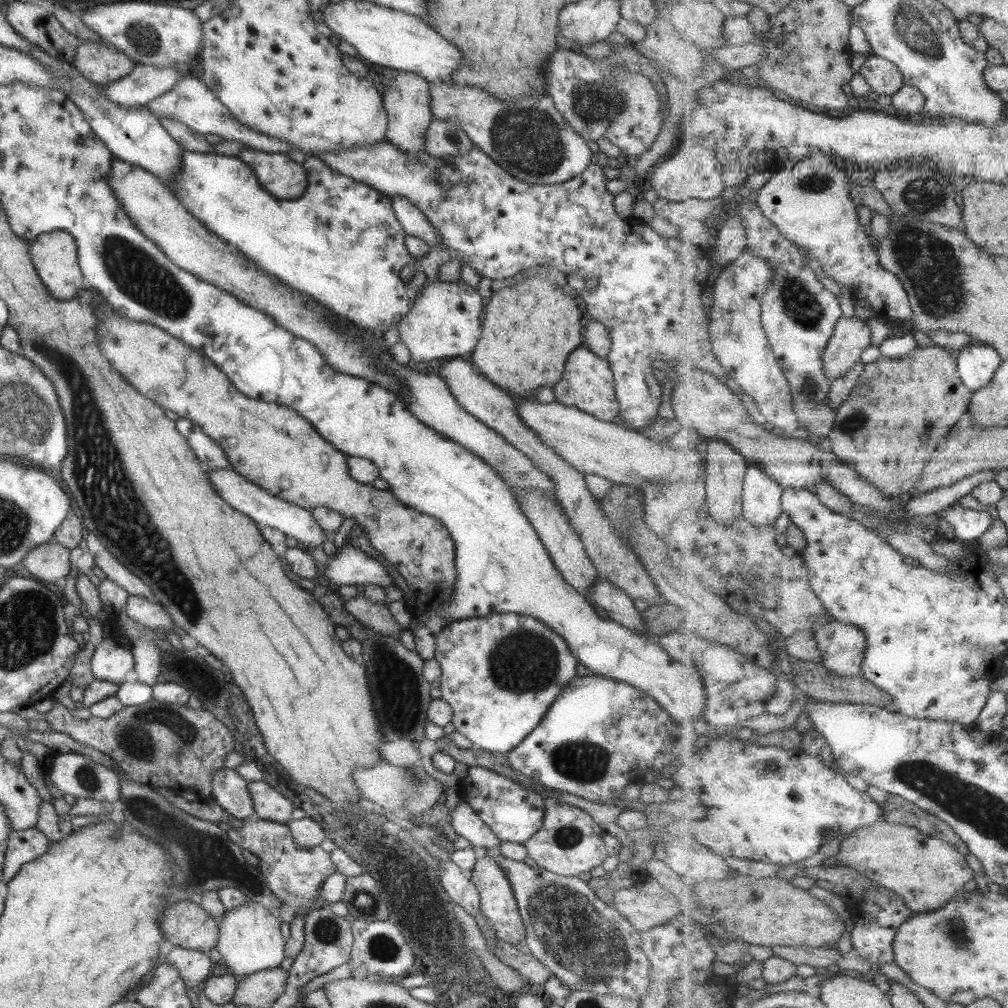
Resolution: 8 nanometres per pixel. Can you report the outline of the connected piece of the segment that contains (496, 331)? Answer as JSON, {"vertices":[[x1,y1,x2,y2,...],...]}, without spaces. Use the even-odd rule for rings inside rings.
{"vertices":[[532,272,495,291,484,310,471,364,477,374,505,390,516,401,534,399,537,388,550,387,559,381,568,354,582,344,580,313,572,297,566,296,553,282,534,278]]}

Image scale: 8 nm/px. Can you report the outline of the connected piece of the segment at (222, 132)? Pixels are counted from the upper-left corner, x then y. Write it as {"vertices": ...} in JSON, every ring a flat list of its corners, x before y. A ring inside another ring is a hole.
{"vertices":[[186,73,177,80,169,92,165,91,165,94,154,98,146,106,157,118,169,117,175,119,202,135,215,134,215,136,221,136,222,140,237,140,247,149,259,150,269,154,286,154,292,148,289,143,258,133,248,126,238,123,232,117,232,114,218,101,215,93,211,92,202,80]]}

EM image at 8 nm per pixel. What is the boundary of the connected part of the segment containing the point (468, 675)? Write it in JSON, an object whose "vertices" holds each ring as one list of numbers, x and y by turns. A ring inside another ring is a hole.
{"vertices":[[493,613,484,617,451,621,445,628,441,629,441,632,435,637,434,659,437,661,437,664,440,664,438,689,439,694,441,694,440,699,444,700,451,707,451,724,455,727,457,733,467,738,476,750,486,756,495,754,506,755,513,750,514,747,517,747,521,743,521,740,525,739,525,736,541,721,547,708,549,708,553,699,559,694,561,688,577,676,575,674,575,668,577,668,578,663,577,659,570,653,567,643,548,626,545,626,536,618,515,613]]}

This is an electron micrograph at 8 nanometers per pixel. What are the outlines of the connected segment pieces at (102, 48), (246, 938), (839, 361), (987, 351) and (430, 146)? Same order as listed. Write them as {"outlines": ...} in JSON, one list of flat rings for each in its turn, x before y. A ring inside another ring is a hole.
{"outlines":[[[106,41,81,42,70,65,89,82,103,86,123,78,135,62]],[[258,902,245,904,223,913,218,923,216,950,228,974,237,979,256,972,279,967,284,958,285,939,279,933,279,917]],[[841,317,824,354,824,369,829,380,843,378,871,345,872,330,868,322,858,317]],[[969,345,956,353,960,378,973,392,988,385,1003,364,1001,355,991,346]],[[435,118,429,123,424,143,427,155,443,158,467,154,473,147,467,135,454,122]]]}

